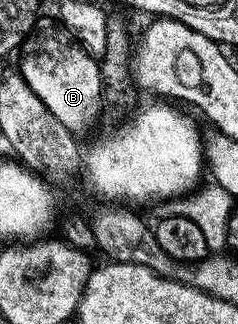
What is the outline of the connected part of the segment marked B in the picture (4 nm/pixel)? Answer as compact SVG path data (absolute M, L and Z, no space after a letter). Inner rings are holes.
M57 29L35 33L21 47L20 73L28 88L32 88L32 92L44 102L44 108L48 108L64 128L79 132L88 129L97 120L98 109L103 109L102 73L95 55L88 53L65 29Z

